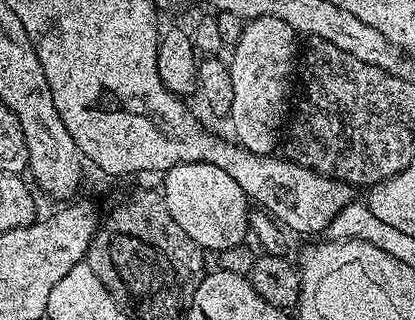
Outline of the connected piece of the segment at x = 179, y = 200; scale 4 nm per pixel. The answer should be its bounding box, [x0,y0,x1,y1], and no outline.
[162,163,250,251]

